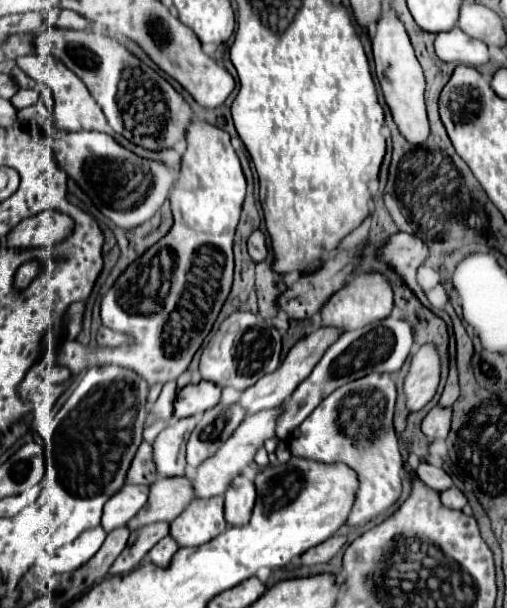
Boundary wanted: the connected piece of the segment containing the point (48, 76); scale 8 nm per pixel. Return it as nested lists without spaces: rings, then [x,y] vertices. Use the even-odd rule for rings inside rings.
[[[24,55],[16,59],[16,65],[36,83],[42,83],[46,87],[50,87],[54,91],[56,97],[56,109],[54,109],[54,119],[56,119],[56,127],[62,131],[102,131],[112,135],[112,129],[102,113],[102,109],[98,107],[98,103],[94,101],[94,97],[90,95],[90,91],[86,89],[86,85],[70,71],[66,69],[66,65],[62,65],[60,61],[56,61],[54,55]]]

